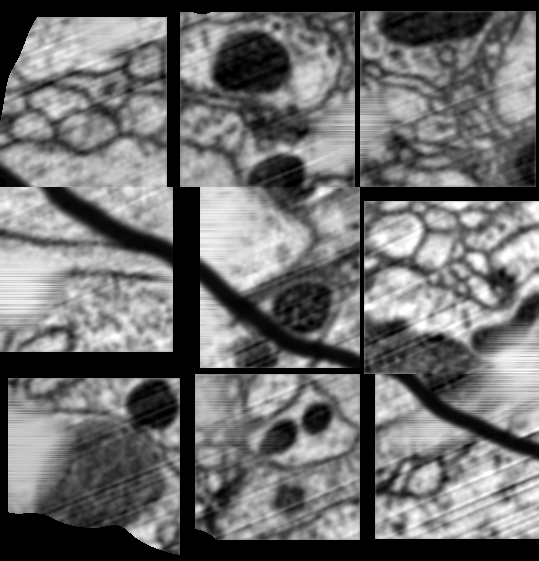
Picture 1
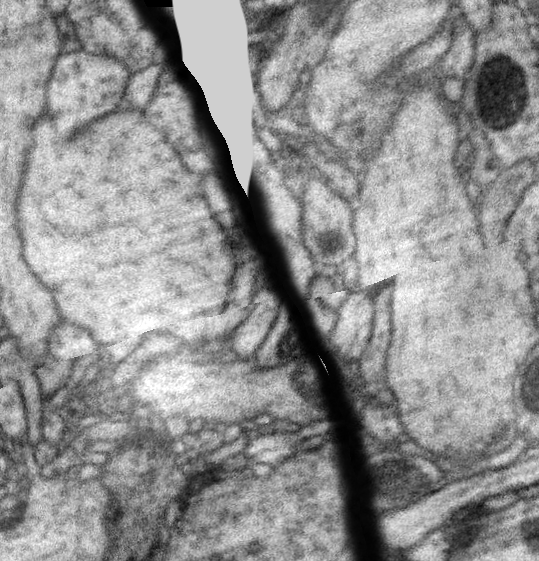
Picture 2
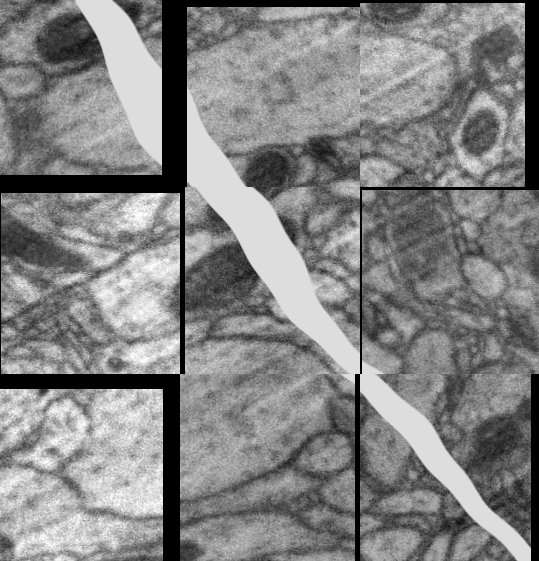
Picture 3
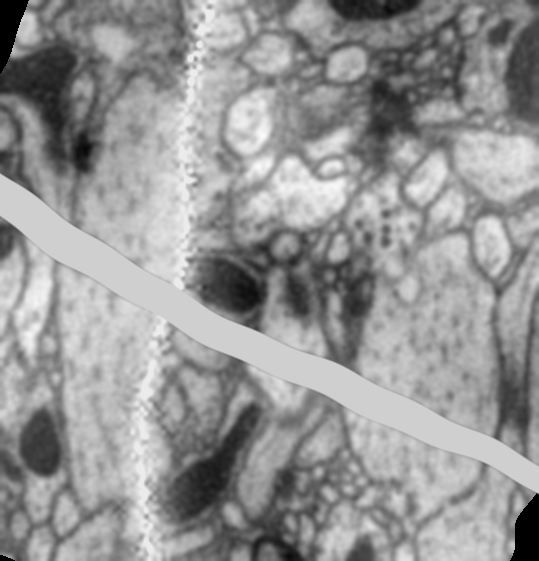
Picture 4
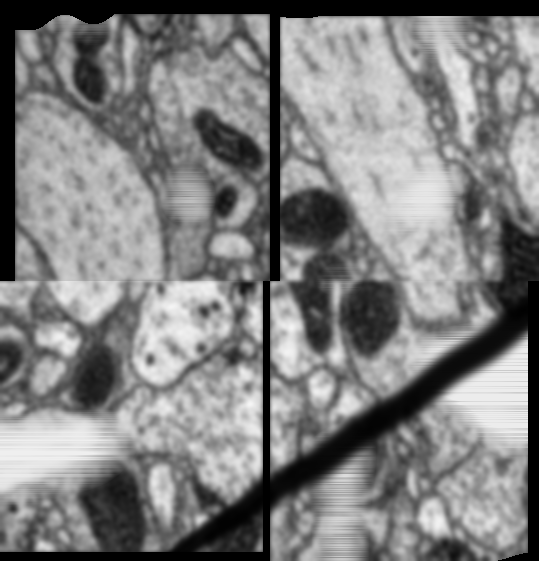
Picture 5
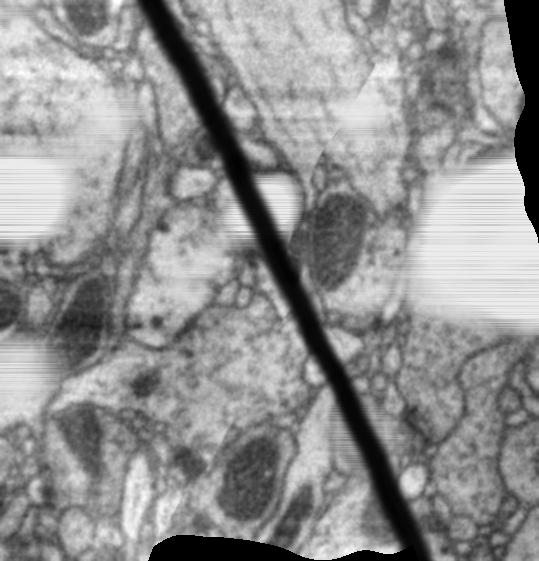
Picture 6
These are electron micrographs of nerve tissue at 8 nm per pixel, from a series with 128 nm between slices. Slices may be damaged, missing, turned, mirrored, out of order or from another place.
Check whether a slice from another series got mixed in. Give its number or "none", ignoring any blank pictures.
1

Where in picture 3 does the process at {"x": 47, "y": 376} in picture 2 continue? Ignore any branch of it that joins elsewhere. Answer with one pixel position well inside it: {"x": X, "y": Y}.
{"x": 347, "y": 489}

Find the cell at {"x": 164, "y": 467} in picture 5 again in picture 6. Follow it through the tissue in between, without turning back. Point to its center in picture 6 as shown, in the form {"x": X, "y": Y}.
{"x": 138, "y": 493}

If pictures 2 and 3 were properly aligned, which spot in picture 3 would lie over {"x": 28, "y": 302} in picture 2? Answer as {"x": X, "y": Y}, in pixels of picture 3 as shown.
{"x": 292, "y": 488}

